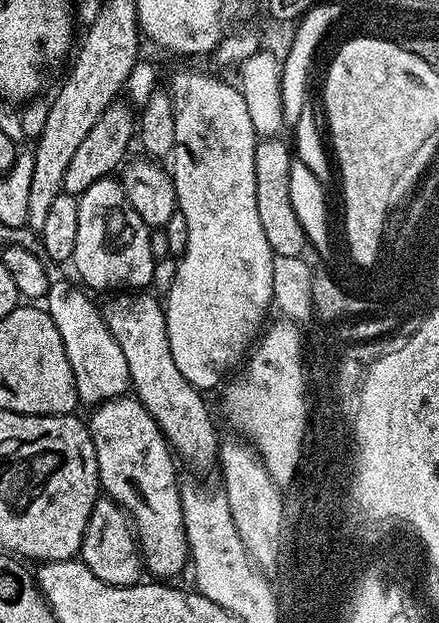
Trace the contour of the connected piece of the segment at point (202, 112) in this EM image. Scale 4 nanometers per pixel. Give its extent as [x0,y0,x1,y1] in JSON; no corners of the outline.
[164,68,275,390]

